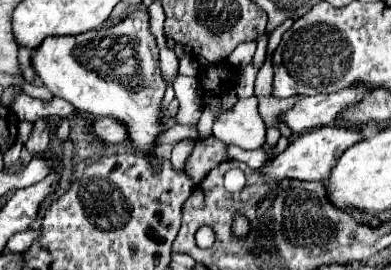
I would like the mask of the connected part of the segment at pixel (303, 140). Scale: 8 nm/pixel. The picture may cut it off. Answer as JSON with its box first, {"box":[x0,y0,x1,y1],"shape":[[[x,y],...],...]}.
{"box":[261,126,365,180],"shape":[[[321,126],[307,134],[301,134],[289,146],[273,160],[273,164],[263,166],[261,172],[265,174],[265,180],[283,180],[283,178],[295,178],[295,180],[327,180],[329,172],[335,168],[339,156],[351,148],[353,144],[361,142],[365,136],[359,128],[343,128],[343,126]]]}

